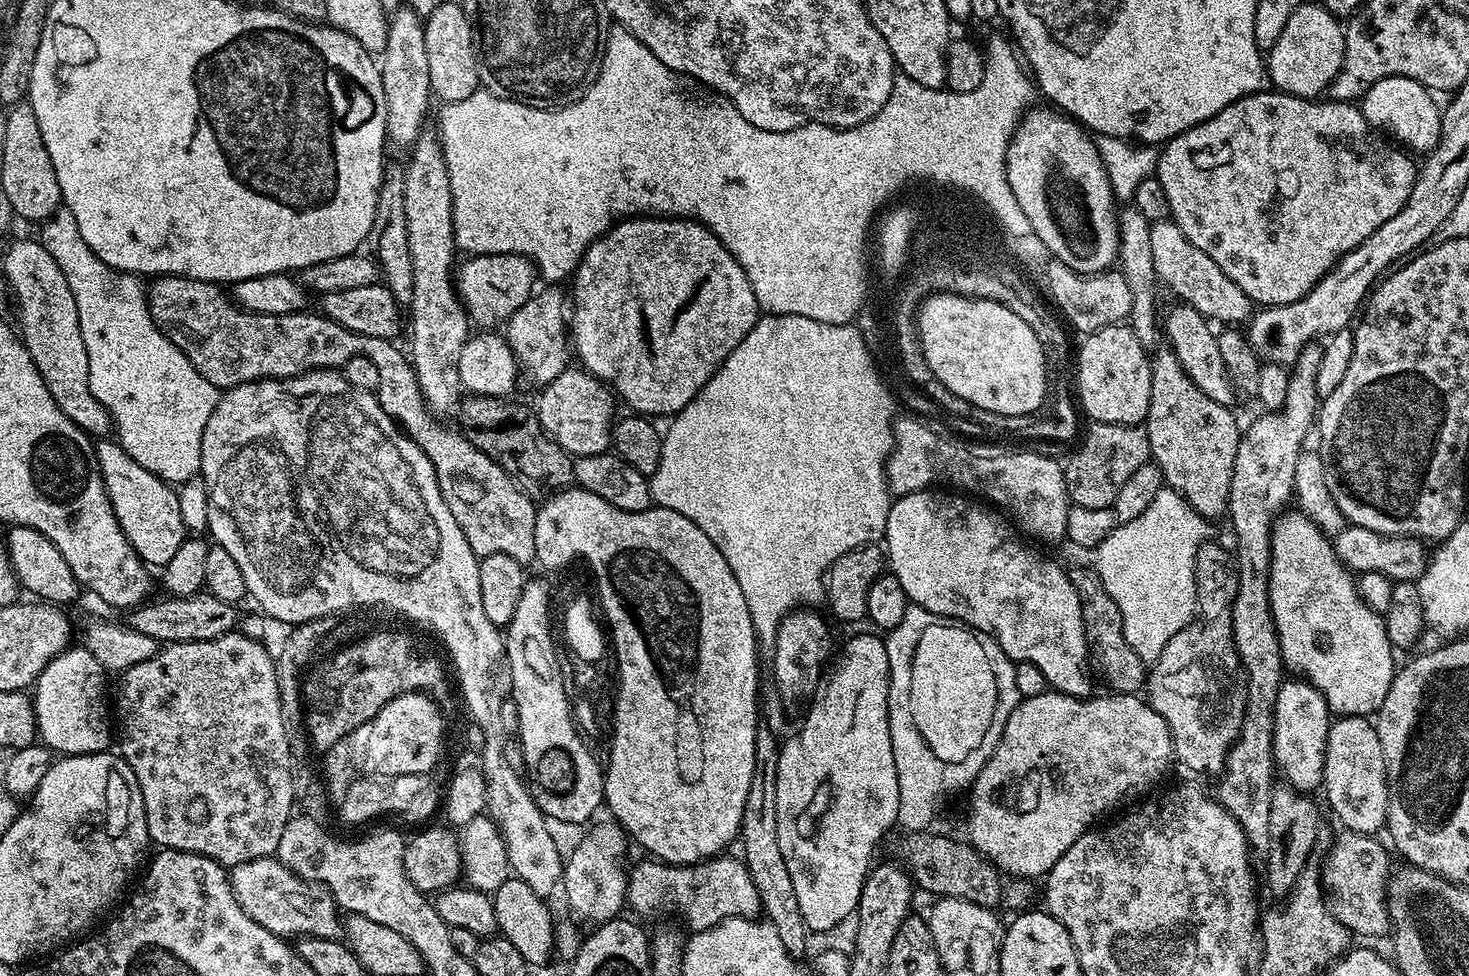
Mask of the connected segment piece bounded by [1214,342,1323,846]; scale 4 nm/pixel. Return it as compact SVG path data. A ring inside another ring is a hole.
M1313 342L1302 350L1302 354L1298 354L1295 364L1291 365L1289 376L1289 390L1286 392L1286 400L1284 407L1279 411L1265 411L1262 415L1253 422L1252 425L1245 427L1240 433L1240 441L1238 442L1238 454L1234 454L1234 470L1230 478L1230 494L1228 495L1228 510L1226 513L1227 519L1232 519L1232 532L1236 535L1236 548L1234 547L1234 555L1236 557L1236 567L1239 568L1238 574L1238 594L1232 600L1232 607L1230 615L1232 618L1232 641L1236 647L1236 654L1240 657L1240 666L1243 675L1246 677L1246 703L1244 706L1244 724L1240 727L1240 734L1233 742L1231 748L1228 750L1228 759L1224 762L1224 771L1219 773L1218 780L1220 785L1214 789L1215 795L1218 797L1221 806L1230 813L1238 823L1244 828L1244 832L1248 836L1249 841L1253 845L1260 844L1260 846L1267 845L1268 843L1268 827L1270 826L1270 798L1272 797L1272 789L1274 787L1274 761L1272 758L1272 711L1274 710L1274 702L1276 695L1280 689L1280 685L1286 676L1286 669L1284 666L1284 659L1280 657L1280 643L1278 642L1278 634L1274 626L1274 618L1270 610L1270 594L1268 593L1268 571L1270 570L1270 562L1272 561L1272 526L1276 522L1277 516L1289 507L1288 499L1291 501L1294 496L1295 486L1295 466L1298 463L1298 458L1302 449L1305 447L1304 439L1308 436L1308 431L1313 431L1314 421L1318 416L1318 405L1321 403L1322 397L1318 394L1316 383L1318 382L1318 368L1322 363L1323 347L1319 343Z

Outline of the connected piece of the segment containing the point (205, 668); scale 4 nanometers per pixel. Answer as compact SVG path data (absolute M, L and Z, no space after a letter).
M240 630L222 634L213 640L202 642L182 642L166 644L154 658L146 658L146 662L138 662L138 666L127 668L119 677L120 689L114 698L114 732L120 735L119 755L134 770L134 778L138 778L138 786L142 790L144 817L148 827L148 838L153 845L170 852L189 852L210 858L232 869L242 862L254 862L258 858L275 856L278 850L278 838L282 838L282 830L286 830L289 820L294 815L296 804L296 787L292 781L292 755L286 738L286 726L282 718L282 702L278 694L278 678L273 653L261 641L250 634L244 636Z

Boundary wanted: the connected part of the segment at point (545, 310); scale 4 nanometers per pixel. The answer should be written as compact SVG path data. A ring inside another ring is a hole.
M556 286L535 291L514 314L506 321L504 337L515 354L521 373L524 373L536 386L543 386L562 374L572 362L574 352L568 331L568 302L564 293Z

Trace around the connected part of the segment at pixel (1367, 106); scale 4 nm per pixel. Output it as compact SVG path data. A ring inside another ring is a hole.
M1387 76L1376 80L1374 86L1370 86L1370 90L1364 92L1358 107L1373 128L1383 130L1385 133L1393 132L1397 136L1395 139L1413 153L1427 154L1440 137L1442 108L1432 99L1433 93L1418 82L1405 76Z

